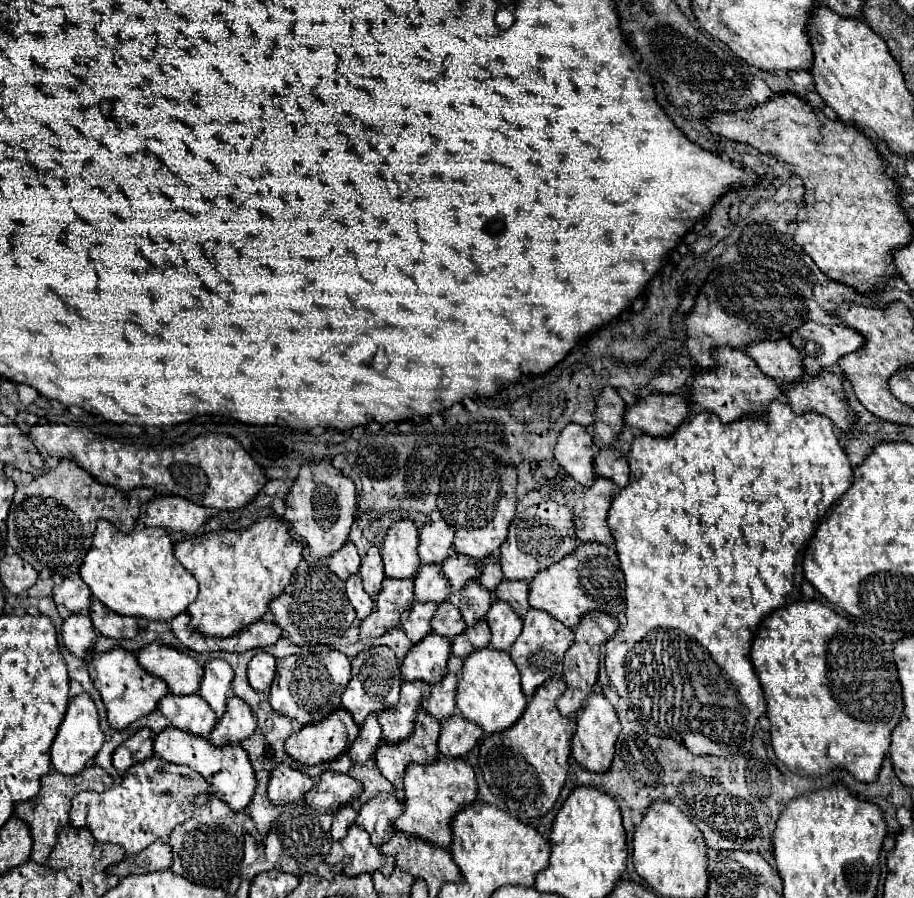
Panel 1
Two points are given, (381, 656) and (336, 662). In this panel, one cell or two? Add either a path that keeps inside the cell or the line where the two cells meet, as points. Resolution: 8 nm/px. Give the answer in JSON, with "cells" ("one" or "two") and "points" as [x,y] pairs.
{"cells":"two","points":[[342,708],[341,695],[343,695],[343,693],[345,692],[345,689],[348,687],[349,681],[352,677],[352,665],[350,660]]}

